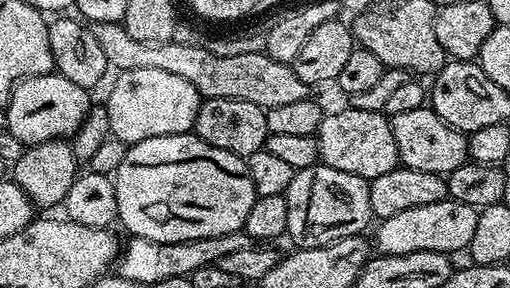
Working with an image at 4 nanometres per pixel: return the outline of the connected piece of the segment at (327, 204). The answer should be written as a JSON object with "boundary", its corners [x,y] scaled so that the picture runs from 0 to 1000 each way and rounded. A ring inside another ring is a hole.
{"boundary":[[[627,563],[584,587],[559,677],[567,701],[563,819],[580,865],[627,861],[669,826],[710,819],[729,788],[724,628],[700,618],[700,604],[676,604],[676,590],[653,590]]]}

